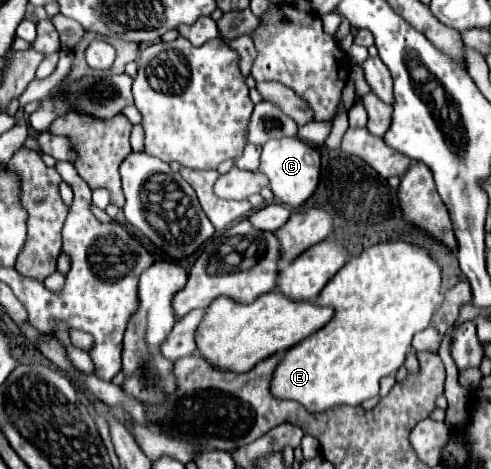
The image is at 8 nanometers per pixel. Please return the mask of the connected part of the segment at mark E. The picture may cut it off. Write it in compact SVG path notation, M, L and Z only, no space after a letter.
M387 241L365 249L325 285L319 303L329 303L335 315L323 329L285 353L277 365L273 393L299 401L309 411L325 411L343 403L361 405L379 393L381 377L399 371L413 335L431 325L441 301L441 265L425 247Z

